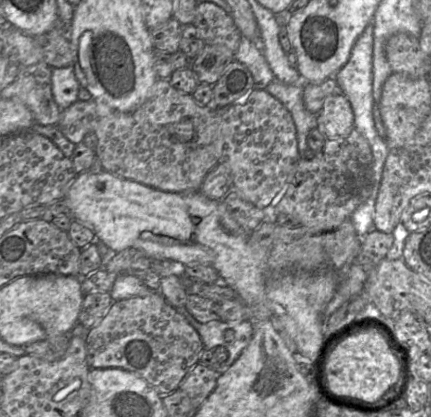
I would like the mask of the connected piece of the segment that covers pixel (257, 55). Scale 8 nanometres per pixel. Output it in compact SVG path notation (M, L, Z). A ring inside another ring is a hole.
M241 34L235 61L244 64L252 74L254 89L264 90L273 80L274 74L270 69L262 51Z

